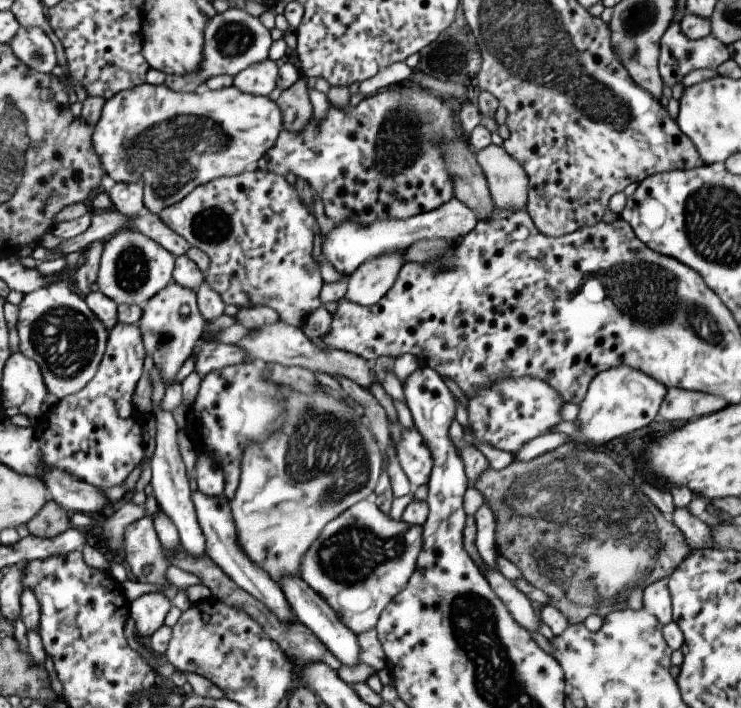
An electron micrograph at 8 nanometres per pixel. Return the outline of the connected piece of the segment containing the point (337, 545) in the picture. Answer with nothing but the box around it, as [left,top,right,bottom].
[298,498,422,635]

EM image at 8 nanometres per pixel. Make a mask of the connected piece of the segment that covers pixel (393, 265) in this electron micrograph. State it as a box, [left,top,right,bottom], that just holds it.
[344,253,403,307]

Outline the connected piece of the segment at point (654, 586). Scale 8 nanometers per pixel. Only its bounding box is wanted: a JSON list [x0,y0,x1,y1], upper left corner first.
[642,576,672,626]

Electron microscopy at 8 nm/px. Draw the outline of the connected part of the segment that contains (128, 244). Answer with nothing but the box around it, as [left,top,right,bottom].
[96,229,174,308]

